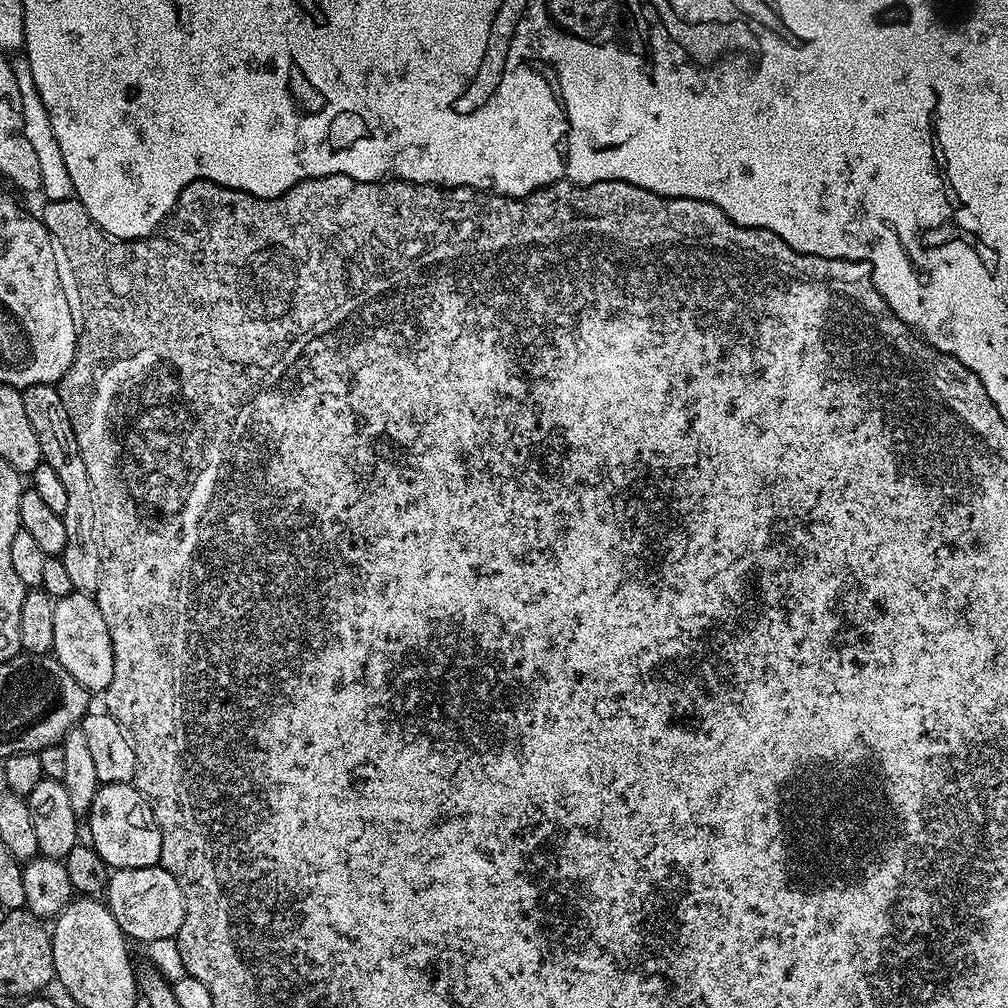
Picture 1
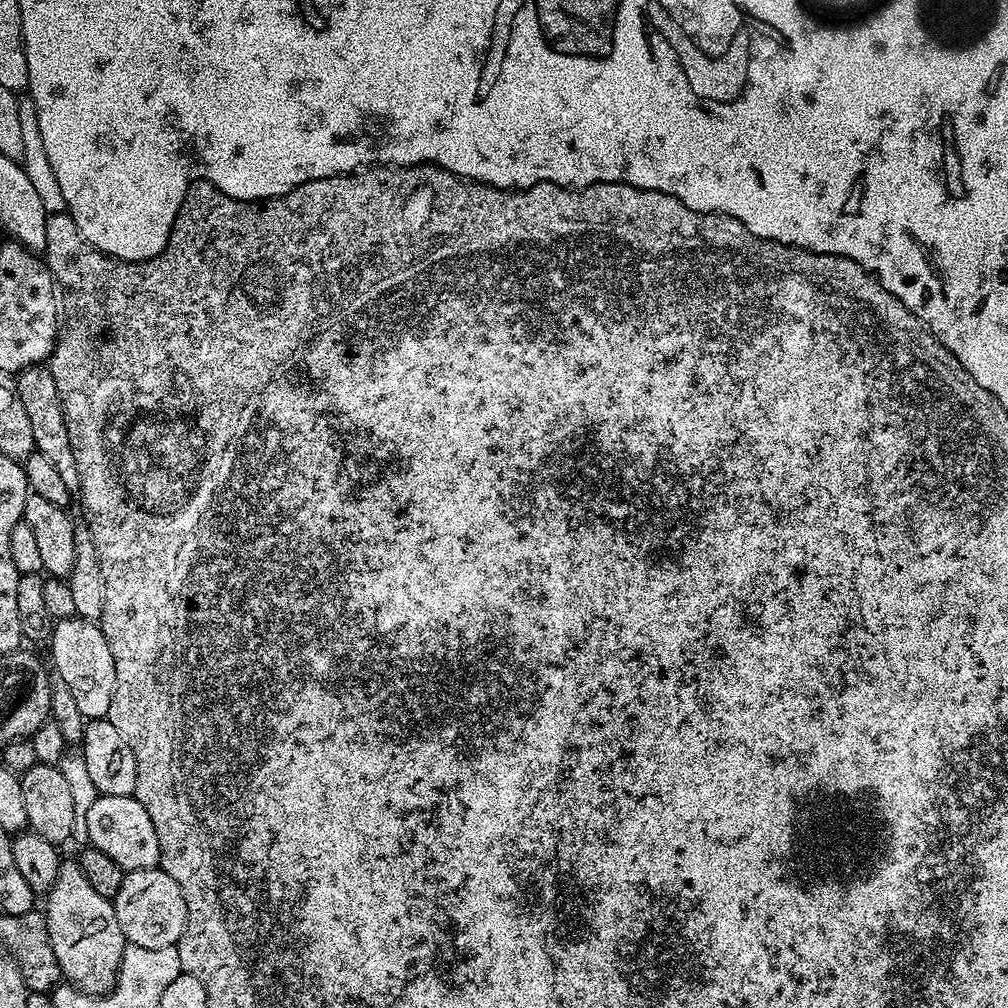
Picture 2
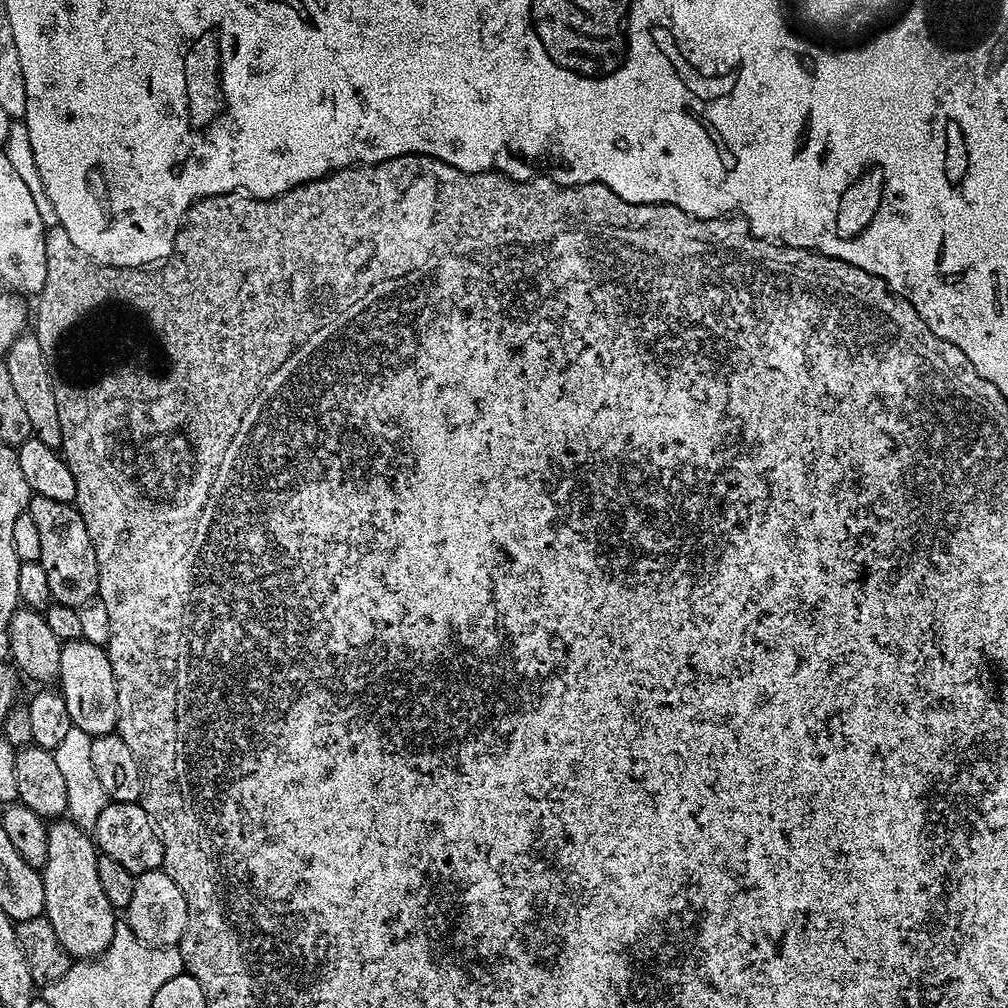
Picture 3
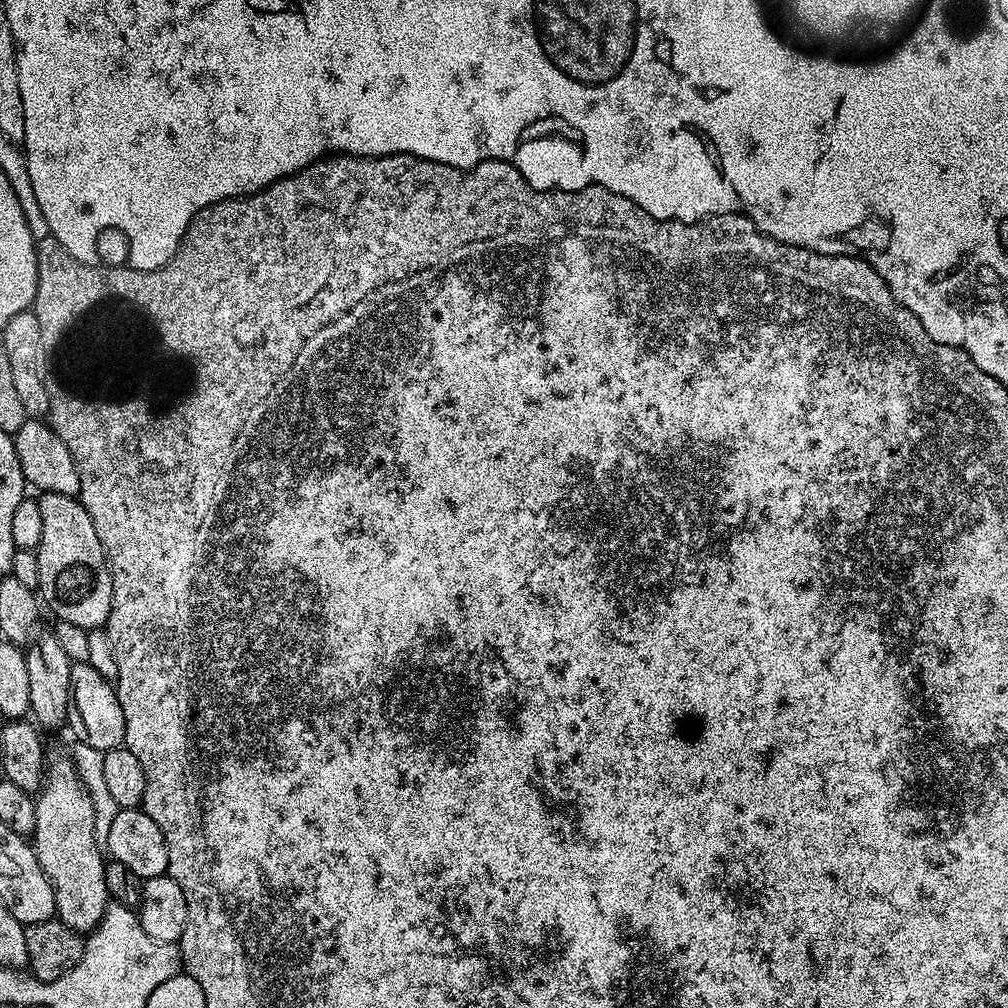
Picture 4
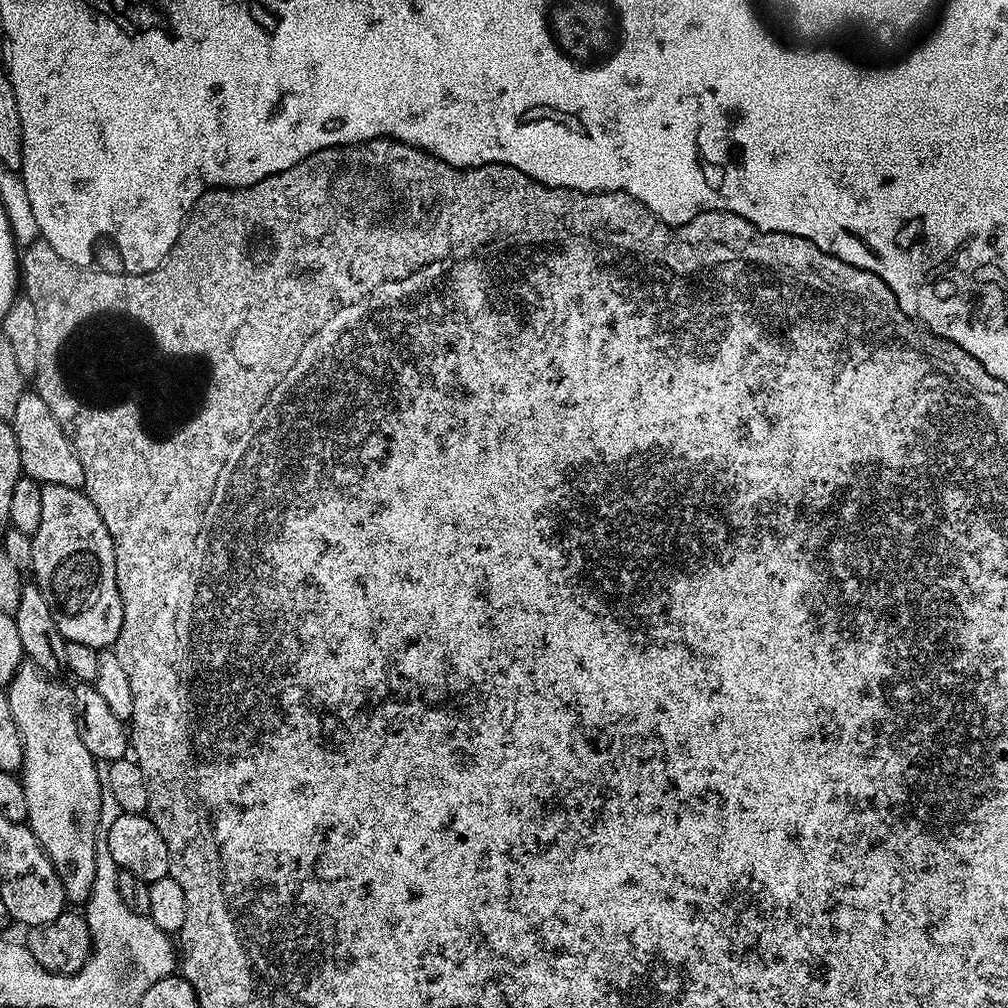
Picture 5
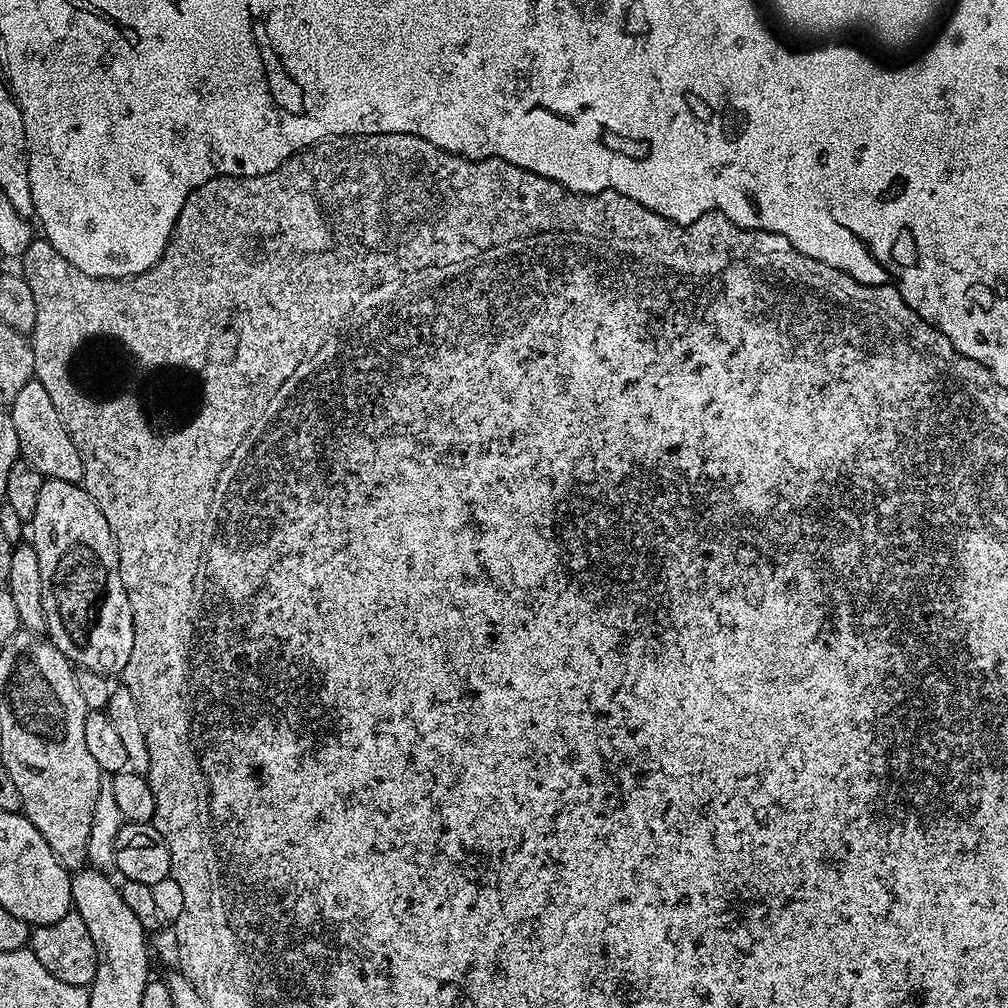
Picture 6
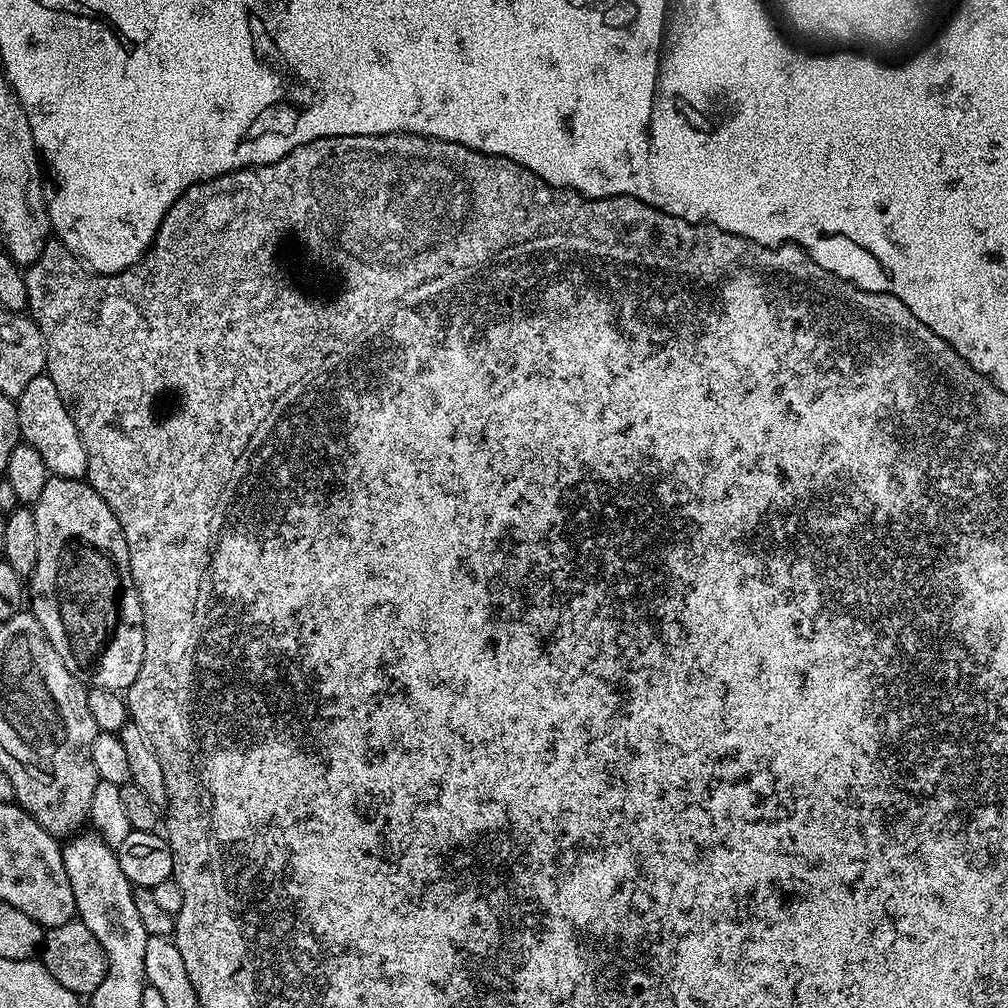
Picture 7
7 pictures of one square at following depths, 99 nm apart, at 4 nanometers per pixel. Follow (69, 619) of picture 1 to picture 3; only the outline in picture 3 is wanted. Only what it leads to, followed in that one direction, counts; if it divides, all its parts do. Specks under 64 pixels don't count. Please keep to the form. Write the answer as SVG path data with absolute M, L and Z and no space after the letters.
M83 638L69 640L63 645L58 690L64 696L66 710L70 710L72 726L84 730L93 738L110 736L116 732L118 722L116 675L110 666L107 651L101 645Z

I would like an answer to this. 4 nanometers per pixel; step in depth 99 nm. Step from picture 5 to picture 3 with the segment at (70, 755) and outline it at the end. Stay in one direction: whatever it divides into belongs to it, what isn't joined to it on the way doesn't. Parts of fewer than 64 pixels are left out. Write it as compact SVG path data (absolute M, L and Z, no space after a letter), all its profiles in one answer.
M68 818L49 823L42 875L46 894L44 915L48 917L50 926L54 926L58 942L76 960L101 956L114 938L118 912L110 906L99 882L98 849L93 837Z

